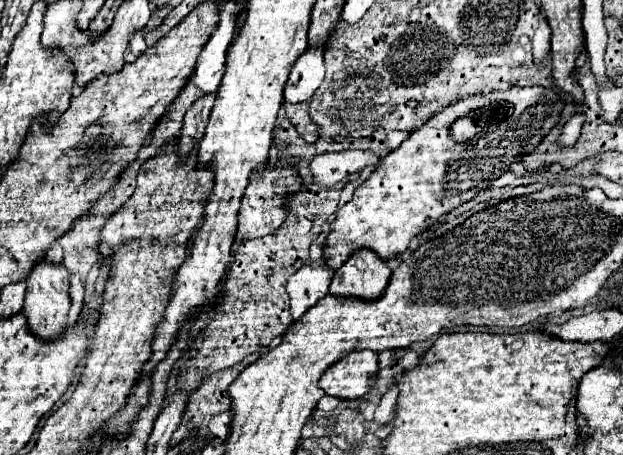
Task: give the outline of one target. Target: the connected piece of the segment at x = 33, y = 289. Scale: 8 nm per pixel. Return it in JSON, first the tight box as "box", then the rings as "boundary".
{"box":[24,261,70,341],"boundary":[[[38,261],[32,273],[28,275],[26,283],[28,289],[24,299],[24,317],[28,321],[28,329],[42,341],[52,341],[60,337],[60,331],[64,331],[66,327],[66,315],[70,309],[68,271],[62,265],[48,265],[46,261]]]}

